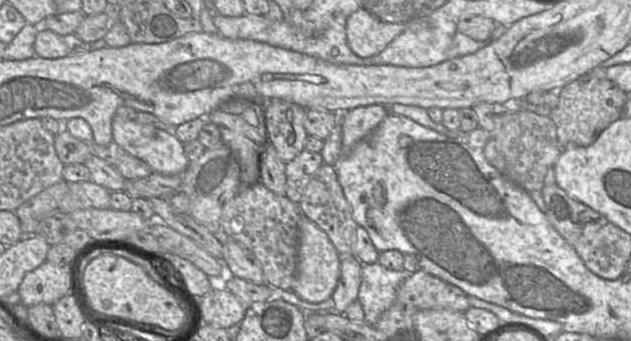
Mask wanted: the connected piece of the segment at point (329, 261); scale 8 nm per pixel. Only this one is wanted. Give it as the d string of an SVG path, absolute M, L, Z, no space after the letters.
M301 215L299 223L297 272L293 279L292 290L308 302L322 302L332 296L340 276L340 256L326 233L313 221Z

